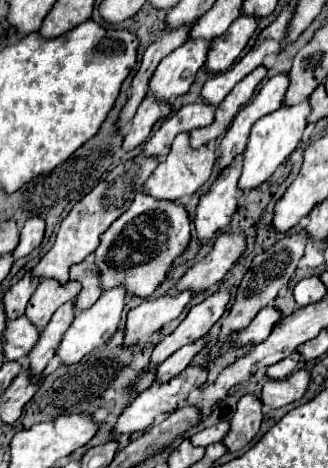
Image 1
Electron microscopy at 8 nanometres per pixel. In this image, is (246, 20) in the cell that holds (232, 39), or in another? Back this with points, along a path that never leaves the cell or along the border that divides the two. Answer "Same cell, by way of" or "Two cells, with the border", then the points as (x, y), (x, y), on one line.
Same cell, by way of (243, 31)

